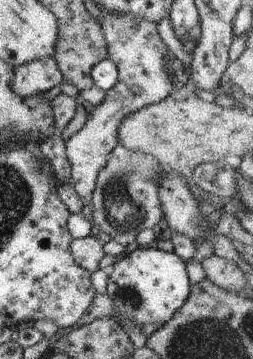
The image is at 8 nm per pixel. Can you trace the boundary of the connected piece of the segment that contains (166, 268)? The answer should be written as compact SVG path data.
M153 245L139 246L117 258L107 271L105 294L111 298L121 318L127 318L141 327L161 324L169 320L189 296L191 278L187 271L185 262L177 254L157 249Z

